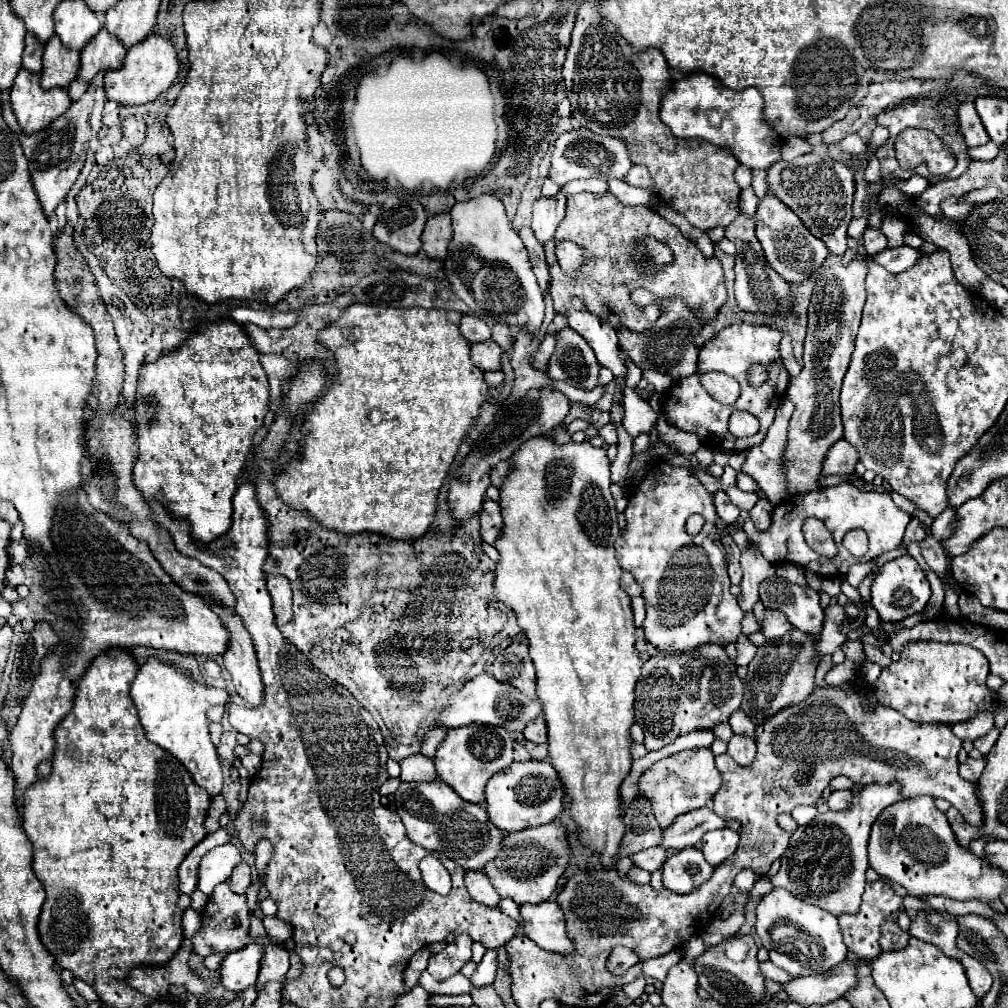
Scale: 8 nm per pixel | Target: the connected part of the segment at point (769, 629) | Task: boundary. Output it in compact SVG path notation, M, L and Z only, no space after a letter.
M766 609L765 619L761 625L763 625L763 635L767 639L777 639L777 637L781 637L793 629L793 625L789 625L787 617L778 610L770 613L770 609Z

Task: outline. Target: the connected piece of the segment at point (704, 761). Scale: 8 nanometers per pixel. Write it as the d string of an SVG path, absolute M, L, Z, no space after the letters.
M693 749L681 751L677 755L665 757L657 761L641 779L639 779L639 793L653 801L653 813L661 825L667 829L679 815L689 813L693 809L701 809L721 787L721 775L715 769L711 749Z

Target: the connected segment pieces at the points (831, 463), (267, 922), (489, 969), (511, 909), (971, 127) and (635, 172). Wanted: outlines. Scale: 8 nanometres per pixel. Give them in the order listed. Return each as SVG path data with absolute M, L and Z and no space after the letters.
M839 439L827 453L823 461L823 475L843 475L853 473L855 463L859 461L857 449L849 445L845 439Z
M265 917L263 925L265 925L265 929L267 929L269 935L279 937L281 941L287 941L291 937L291 933L293 933L291 925L285 923L285 921L281 921L281 919L277 919L277 917Z
M487 949L483 961L477 965L475 975L471 977L471 983L473 983L475 987L493 983L495 973L497 973L497 949Z
M501 899L499 901L499 909L505 913L505 915L509 915L509 917L513 917L515 921L517 921L517 925L519 925L519 929L523 929L523 921L521 921L521 913L519 913L519 907L513 903L513 901L509 901L509 899Z
M963 101L959 105L959 125L961 125L961 135L967 147L979 147L989 141L989 135L975 111L973 101Z
M633 165L625 181L627 181L629 185L633 185L633 187L653 189L653 177L651 177L651 173L649 173L643 165Z

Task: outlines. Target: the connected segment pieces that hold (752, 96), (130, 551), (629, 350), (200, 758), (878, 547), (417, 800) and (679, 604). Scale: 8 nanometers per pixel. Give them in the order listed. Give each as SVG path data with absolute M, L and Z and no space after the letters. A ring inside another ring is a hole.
M687 73L671 81L659 105L661 121L679 139L703 139L711 145L731 149L735 159L753 169L767 169L781 161L781 137L763 117L763 99L755 87L733 91L707 73Z
M83 489L61 501L61 507L53 517L51 537L59 559L49 559L47 563L59 575L63 573L69 577L67 593L83 621L81 643L73 645L71 651L67 645L57 645L55 651L41 661L39 677L35 677L19 721L9 735L13 751L11 771L15 775L15 805L19 811L23 809L23 795L29 785L41 779L37 775L39 763L51 759L55 753L55 727L73 707L75 691L63 691L63 681L69 683L71 689L77 689L89 663L109 649L145 645L181 655L191 653L217 659L225 655L231 637L225 623L201 601L201 597L179 589L155 561L147 543L131 537L123 523L91 507Z
M665 299L661 301L661 317L657 323L645 333L631 333L627 329L617 329L621 349L633 359L639 369L655 369L659 373L669 375L673 381L685 379L697 371L698 349L693 343L693 335L703 329L701 319L695 317L691 309L685 307L679 299Z
M149 657L131 683L131 699L137 707L147 739L177 757L187 767L193 781L205 787L211 797L221 793L223 773L217 749L209 737L207 711L215 705L225 705L227 697L225 689L199 685L191 673L185 673L173 663L161 661L159 657Z
M841 483L835 487L825 487L821 491L811 491L805 495L797 495L797 497L789 497L787 501L783 501L781 505L775 507L773 515L771 515L771 525L767 531L759 531L751 519L745 519L743 531L749 537L749 541L753 543L753 547L757 551L761 551L761 555L771 563L781 563L781 561L789 561L793 565L799 565L803 569L809 569L813 573L819 575L837 575L839 571L847 571L851 567L851 563L855 561L853 555L841 545L843 535L849 529L861 527L867 531L869 538L869 550L863 559L871 560L875 555L881 555L885 551L895 549L901 544L903 539L903 531L909 523L911 515L897 509L897 505L893 503L889 493L877 493L877 491L861 491L857 489L853 483ZM807 517L817 517L821 519L827 529L833 533L835 545L839 549L839 553L833 559L825 559L821 555L817 555L803 539L801 533L801 521L805 521Z
M429 781L429 783L401 783L395 793L395 811L401 817L407 831L407 837L429 851L443 853L457 865L467 871L483 871L497 851L501 851L501 841L505 839L505 831L497 829L487 815L483 805L473 805L463 801L449 785L443 781Z
M667 461L653 464L629 495L629 503L625 509L627 529L615 541L617 561L643 587L647 619L643 621L641 629L645 631L647 641L663 653L683 653L703 643L725 645L741 635L743 611L739 609L735 595L729 591L731 583L727 575L727 559L719 529L715 525L717 513L711 497L713 495L701 485L701 481L691 471L687 471L685 467L673 467ZM693 513L699 513L705 519L705 525L697 535L689 535L685 531L685 521Z

